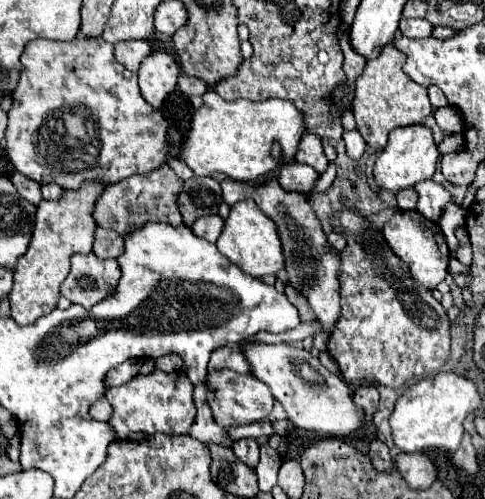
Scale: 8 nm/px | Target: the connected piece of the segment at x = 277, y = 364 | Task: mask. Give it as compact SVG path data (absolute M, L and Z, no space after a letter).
M246 343L242 353L250 363L254 377L270 385L272 395L284 405L292 425L326 437L344 437L362 427L362 409L354 405L350 389L342 377L330 373L304 347L288 343Z

